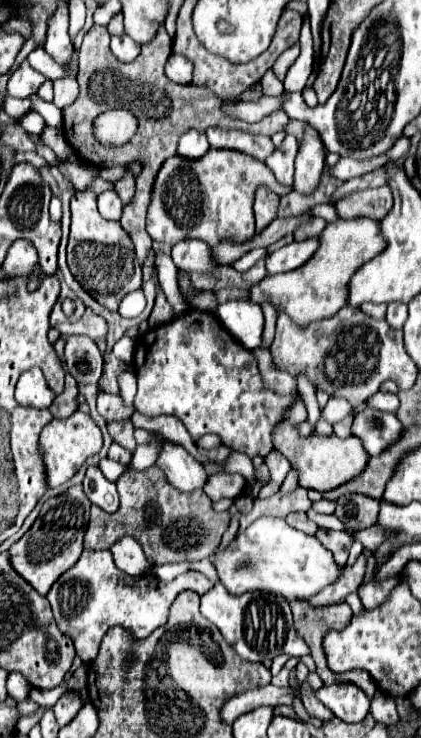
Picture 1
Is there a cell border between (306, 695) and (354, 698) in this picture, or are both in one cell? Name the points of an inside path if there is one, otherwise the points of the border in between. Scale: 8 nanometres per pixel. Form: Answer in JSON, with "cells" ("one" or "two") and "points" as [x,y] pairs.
{"cells":"two","points":[[313,690],[314,695],[327,708],[329,708],[331,712],[333,712],[334,717]]}

